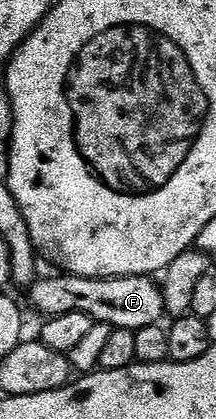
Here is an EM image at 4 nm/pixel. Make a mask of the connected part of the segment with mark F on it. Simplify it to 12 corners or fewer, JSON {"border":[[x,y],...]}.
{"border":[[56,273],[30,288],[40,317],[86,313],[137,331],[165,318],[155,278]]}

